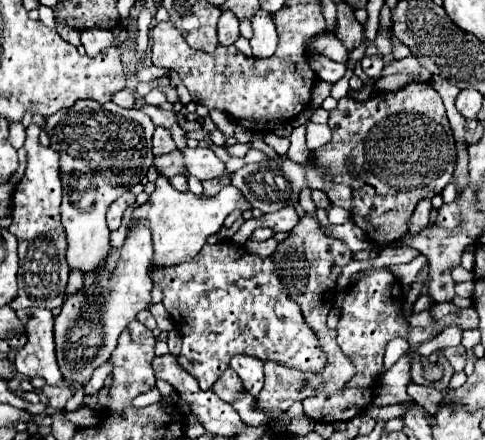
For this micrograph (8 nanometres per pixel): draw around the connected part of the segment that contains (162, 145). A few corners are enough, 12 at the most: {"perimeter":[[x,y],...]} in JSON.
{"perimeter":[[157,128],[153,134],[153,154],[175,150],[169,130]]}

